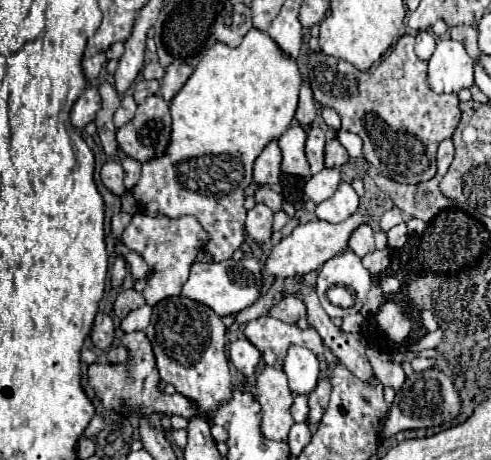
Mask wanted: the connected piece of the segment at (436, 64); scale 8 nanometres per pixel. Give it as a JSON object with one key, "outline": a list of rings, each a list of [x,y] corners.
{"outline":[[[442,37],[428,61],[428,83],[436,93],[458,93],[474,83],[472,59],[464,43]]]}

